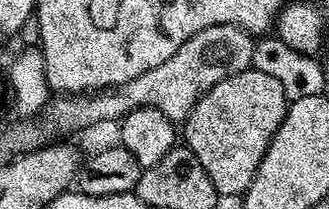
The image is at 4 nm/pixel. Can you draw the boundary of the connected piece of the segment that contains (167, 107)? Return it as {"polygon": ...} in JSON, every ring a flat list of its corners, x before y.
{"polygon":[[233,24,222,26,206,26,206,30,198,30,194,38,186,38,178,51,162,66,154,66,154,70,146,70,146,74,138,74,138,78,130,78,130,82,122,82,117,88,106,88,103,92,91,94,60,94,49,99,44,106,42,119,45,126,54,132,76,132,79,128,92,128,95,124,108,124,123,120,130,110,153,108,162,110,166,118,173,122,183,122,194,110,194,106,218,82,230,78,239,72,253,67,255,58,253,33]]}

